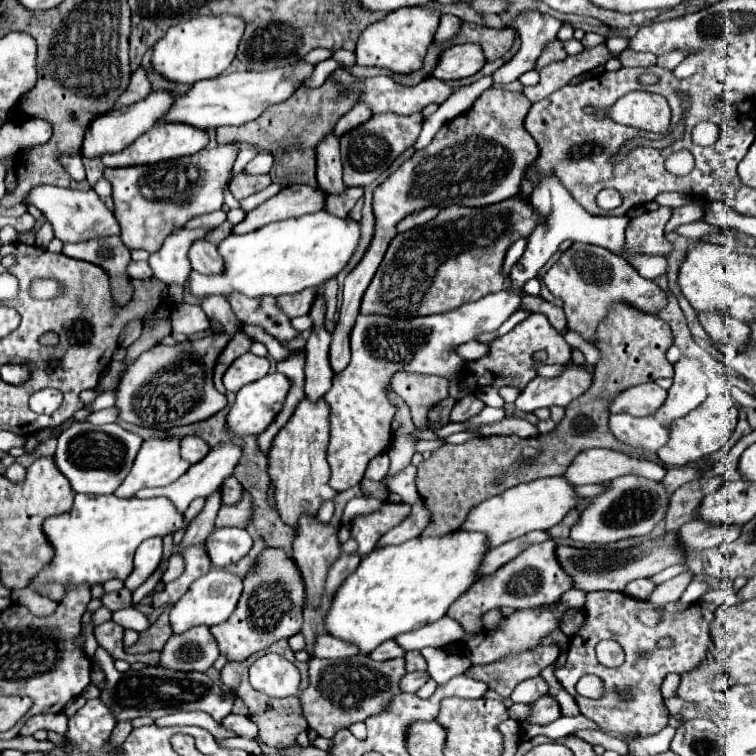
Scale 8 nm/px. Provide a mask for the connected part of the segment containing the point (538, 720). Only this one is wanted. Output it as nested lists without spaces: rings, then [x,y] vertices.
[[[544,695],[536,703],[532,703],[532,716],[527,722],[534,725],[548,725],[561,716],[560,707],[554,697]]]

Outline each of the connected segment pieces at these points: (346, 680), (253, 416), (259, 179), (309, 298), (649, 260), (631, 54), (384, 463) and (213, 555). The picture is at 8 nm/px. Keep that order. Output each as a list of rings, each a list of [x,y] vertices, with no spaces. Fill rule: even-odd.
[[[354,655],[348,659],[312,659],[310,685],[306,691],[298,691],[302,717],[306,717],[308,727],[320,737],[334,737],[338,729],[356,721],[366,721],[384,711],[388,701],[400,693],[398,681],[404,673],[404,657],[390,661],[372,661],[366,655]]]
[[[282,373],[244,385],[228,413],[228,429],[236,435],[260,435],[280,413],[288,389],[290,381]]]
[[[240,171],[240,173],[236,173],[234,179],[230,181],[230,191],[232,191],[232,195],[234,195],[238,201],[242,201],[242,199],[246,199],[248,195],[266,189],[270,183],[272,183],[272,181],[270,181],[268,175],[250,175],[250,173],[246,173],[246,171]]]
[[[304,289],[300,293],[294,293],[292,297],[278,297],[278,305],[292,319],[292,317],[308,315],[316,297],[318,297],[318,289]]]
[[[636,255],[636,257],[626,257],[630,265],[646,279],[654,279],[664,275],[666,271],[666,259],[664,257],[648,257],[648,255]]]
[[[624,49],[620,53],[620,63],[624,67],[650,67],[656,65],[656,57],[650,53],[636,53],[632,49]]]
[[[380,453],[378,457],[374,457],[372,461],[370,461],[370,465],[368,465],[368,469],[366,469],[366,477],[368,479],[376,479],[376,481],[380,481],[386,473],[388,473],[388,455],[386,453]]]
[[[240,527],[214,529],[214,533],[206,541],[206,549],[214,567],[226,567],[240,561],[250,551],[250,547],[252,539],[246,529]]]

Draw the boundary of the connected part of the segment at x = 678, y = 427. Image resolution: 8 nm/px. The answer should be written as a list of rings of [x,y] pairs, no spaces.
[[[708,397],[704,403],[698,405],[692,413],[672,421],[672,431],[668,443],[658,451],[658,457],[666,465],[684,467],[690,463],[700,463],[704,457],[716,453],[734,433],[738,421],[738,409],[734,407],[730,397]]]

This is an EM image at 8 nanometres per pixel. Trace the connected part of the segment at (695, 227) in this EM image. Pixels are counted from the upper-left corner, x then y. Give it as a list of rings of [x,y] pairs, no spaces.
[[[694,221],[694,223],[688,223],[688,225],[676,227],[676,233],[682,235],[682,237],[688,237],[688,239],[700,239],[702,235],[712,233],[712,231],[720,231],[720,229],[712,227],[712,225],[704,223],[704,221]]]

